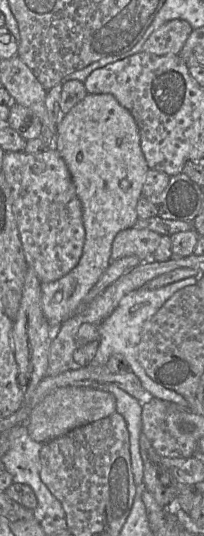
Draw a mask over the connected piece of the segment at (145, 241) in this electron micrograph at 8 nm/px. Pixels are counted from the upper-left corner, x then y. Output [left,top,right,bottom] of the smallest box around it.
[111,227,161,262]

